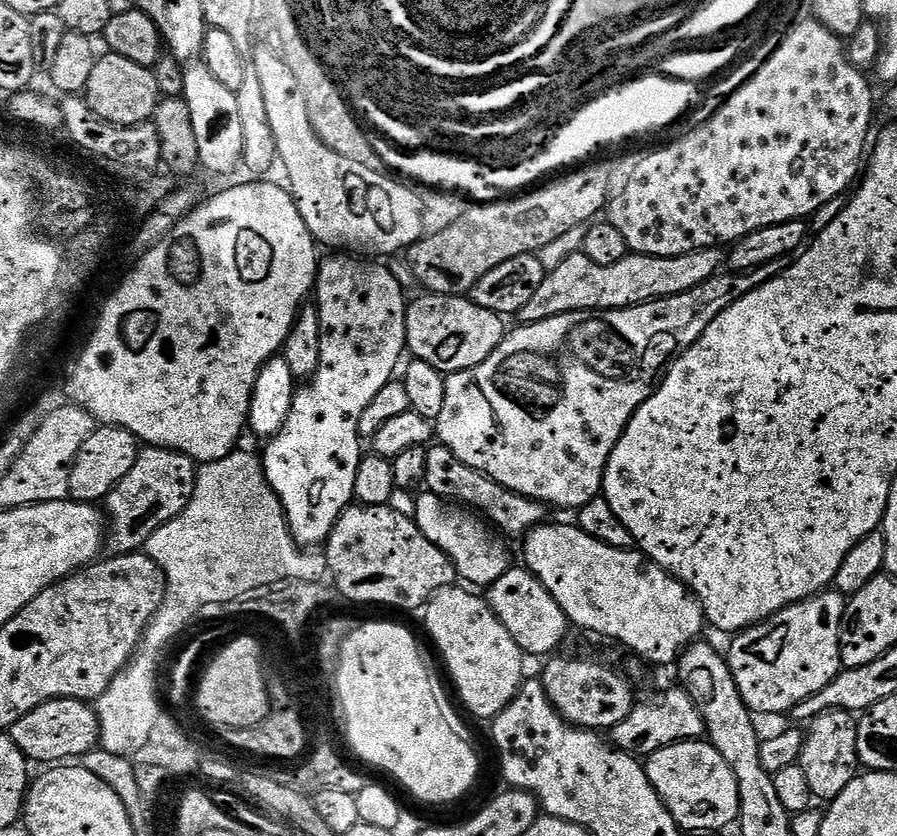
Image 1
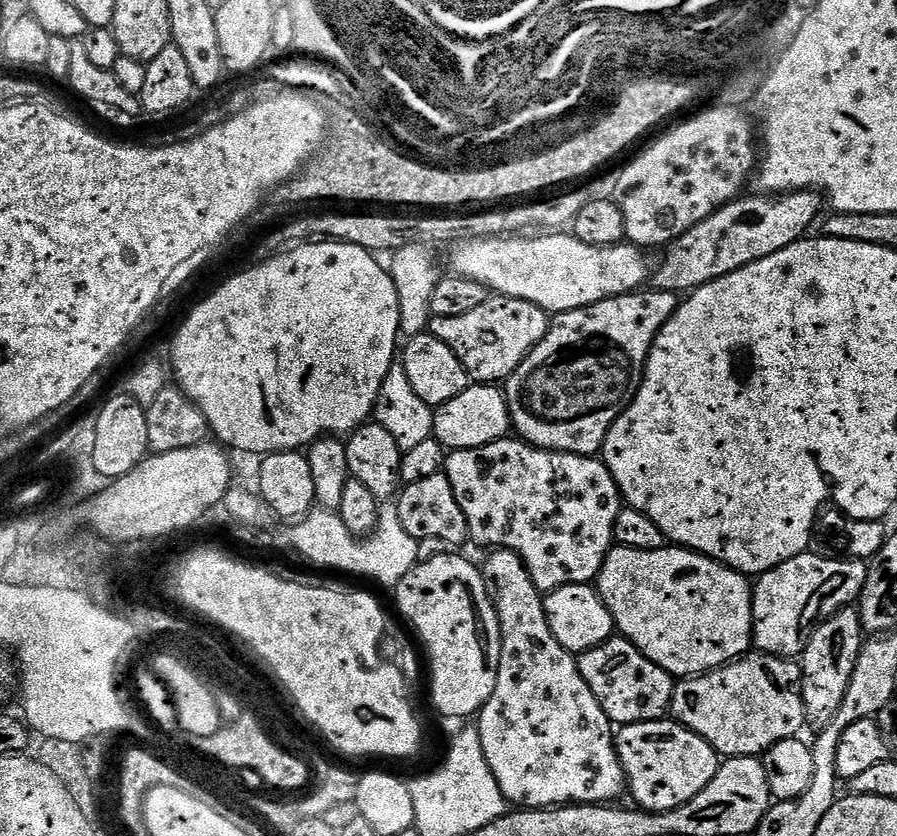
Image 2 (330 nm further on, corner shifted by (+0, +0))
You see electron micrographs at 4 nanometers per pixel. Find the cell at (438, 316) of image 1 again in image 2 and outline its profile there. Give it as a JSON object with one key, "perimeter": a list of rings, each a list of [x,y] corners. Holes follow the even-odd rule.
{"perimeter":[[[499,294],[489,295],[482,306],[477,306],[467,314],[438,318],[432,316],[428,321],[428,332],[438,342],[446,342],[450,350],[462,362],[468,371],[469,381],[478,384],[499,385],[522,366],[522,362],[546,338],[549,313],[543,312],[534,302],[526,302],[522,298],[510,298]]]}

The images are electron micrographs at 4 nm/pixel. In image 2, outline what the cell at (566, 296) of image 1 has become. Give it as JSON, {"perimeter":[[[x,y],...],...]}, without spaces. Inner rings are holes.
{"perimeter":[[[813,191],[789,192],[779,198],[772,194],[755,195],[733,200],[710,214],[710,218],[698,222],[698,226],[686,230],[686,234],[663,253],[664,261],[654,272],[655,287],[662,292],[691,294],[706,282],[742,270],[742,266],[750,266],[750,262],[770,258],[770,254],[778,254],[778,250],[786,250],[786,246],[805,239],[811,233],[808,231],[812,223],[821,219],[822,200]]]}

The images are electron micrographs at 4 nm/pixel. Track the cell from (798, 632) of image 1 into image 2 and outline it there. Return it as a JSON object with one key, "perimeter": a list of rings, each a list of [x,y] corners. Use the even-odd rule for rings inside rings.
{"perimeter":[[[809,551],[790,558],[790,562],[782,562],[782,566],[774,570],[764,572],[755,581],[752,590],[752,642],[755,651],[766,656],[799,657],[818,625],[825,624],[838,610],[859,601],[867,577],[868,564],[865,561],[818,558]]]}

